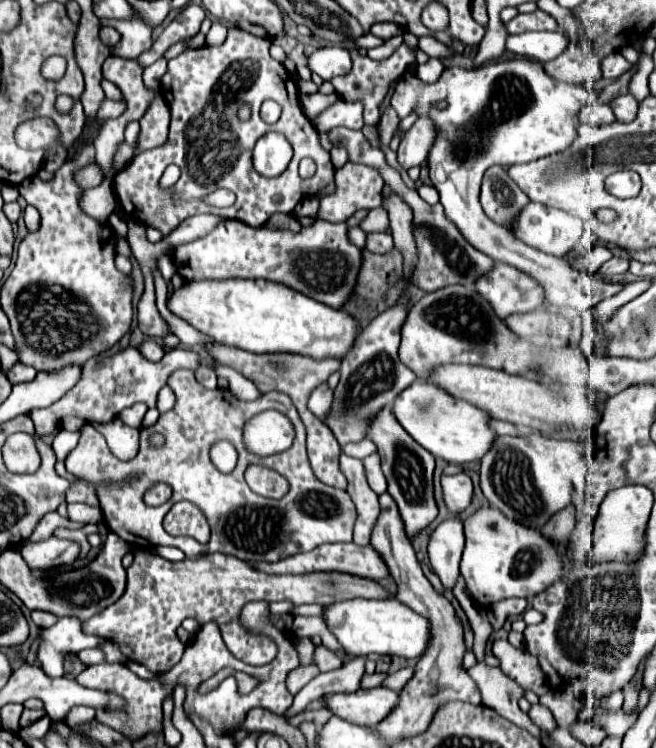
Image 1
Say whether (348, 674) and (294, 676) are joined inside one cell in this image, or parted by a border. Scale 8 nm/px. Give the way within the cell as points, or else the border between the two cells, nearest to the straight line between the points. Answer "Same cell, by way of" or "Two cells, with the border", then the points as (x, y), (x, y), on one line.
Two cells, with the border (295, 695), (310, 680), (313, 680), (321, 673)

